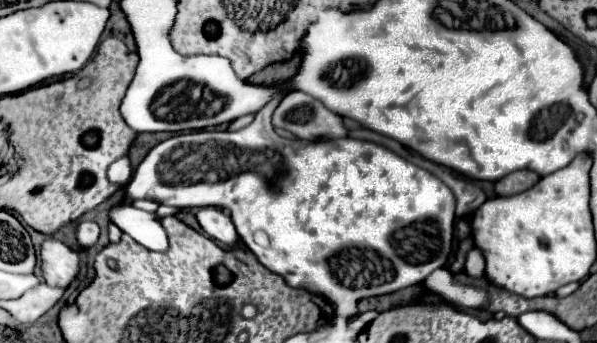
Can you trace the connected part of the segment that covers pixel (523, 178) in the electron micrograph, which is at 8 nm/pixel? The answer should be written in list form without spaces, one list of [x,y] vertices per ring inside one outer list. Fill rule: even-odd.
[[[523,169],[523,171],[515,171],[515,173],[509,173],[507,177],[499,179],[495,183],[495,191],[497,191],[497,195],[515,195],[515,193],[523,193],[537,181],[539,181],[537,173]]]

